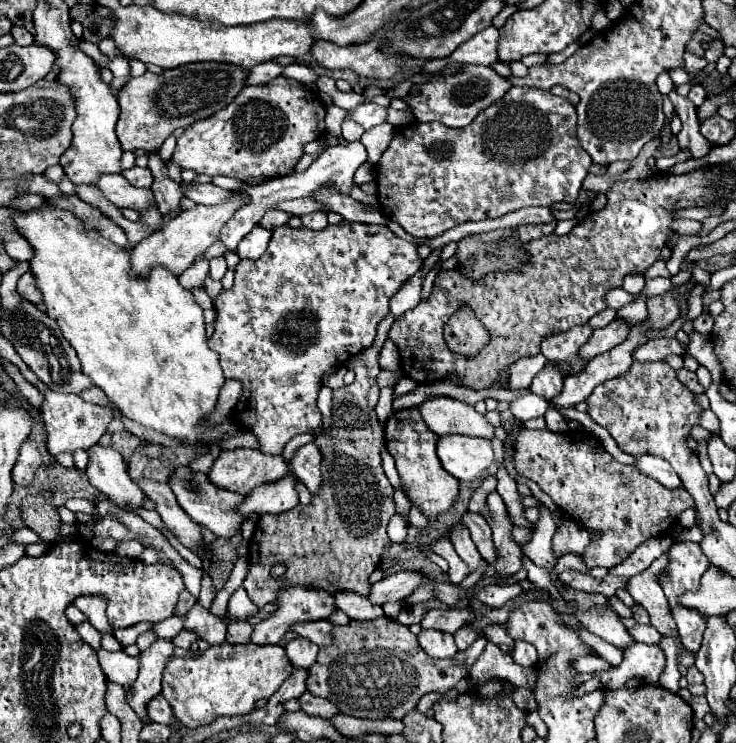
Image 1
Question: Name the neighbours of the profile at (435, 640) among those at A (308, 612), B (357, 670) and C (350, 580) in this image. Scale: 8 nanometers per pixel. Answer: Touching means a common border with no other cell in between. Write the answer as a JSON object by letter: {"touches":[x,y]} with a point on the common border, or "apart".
{"A":"apart","B":{"touches":[429,654]},"C":"apart"}

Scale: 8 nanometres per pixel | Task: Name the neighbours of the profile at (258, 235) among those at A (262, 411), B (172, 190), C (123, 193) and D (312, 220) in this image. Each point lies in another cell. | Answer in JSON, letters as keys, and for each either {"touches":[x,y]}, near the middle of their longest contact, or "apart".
{"A":{"touches":[262,253]},"B":"apart","C":"apart","D":"apart"}

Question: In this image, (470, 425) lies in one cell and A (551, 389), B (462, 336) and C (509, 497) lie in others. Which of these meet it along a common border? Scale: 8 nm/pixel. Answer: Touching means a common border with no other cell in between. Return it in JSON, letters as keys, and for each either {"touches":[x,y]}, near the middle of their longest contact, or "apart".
{"A":"apart","B":"apart","C":"apart"}

